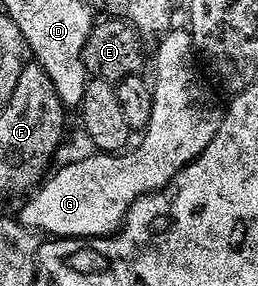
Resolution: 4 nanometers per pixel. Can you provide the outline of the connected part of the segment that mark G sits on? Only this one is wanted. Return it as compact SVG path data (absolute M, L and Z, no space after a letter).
M170 29L160 36L159 42L157 56L151 59L151 63L157 66L151 76L153 108L149 126L140 136L141 144L128 153L117 153L112 157L93 154L86 159L77 159L57 172L54 170L24 200L26 203L19 214L23 226L41 233L50 231L50 236L67 239L112 235L137 198L167 185L179 169L186 167L203 153L203 149L207 149L207 145L211 145L211 137L215 137L219 129L223 111L220 106L217 108L204 77L193 64L192 35L185 29Z

